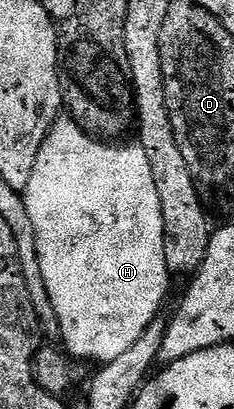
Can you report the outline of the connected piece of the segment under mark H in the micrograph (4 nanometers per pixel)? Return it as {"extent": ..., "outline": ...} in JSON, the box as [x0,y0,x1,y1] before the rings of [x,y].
{"extent":[22,116,170,363],"outline":[[[61,116],[52,125],[40,150],[38,163],[34,163],[34,175],[30,175],[30,183],[22,191],[26,211],[34,222],[34,231],[38,235],[38,263],[42,263],[42,279],[46,279],[46,291],[50,291],[50,303],[54,305],[54,312],[61,327],[59,340],[63,348],[77,362],[103,363],[118,359],[123,355],[150,327],[150,323],[157,320],[160,304],[168,293],[170,274],[166,267],[164,254],[164,224],[162,223],[162,203],[158,203],[158,187],[154,187],[154,175],[150,175],[150,159],[146,159],[146,151],[138,143],[120,145],[124,143],[109,143],[104,139],[97,139],[82,131],[82,127],[73,122],[71,116]]]}

